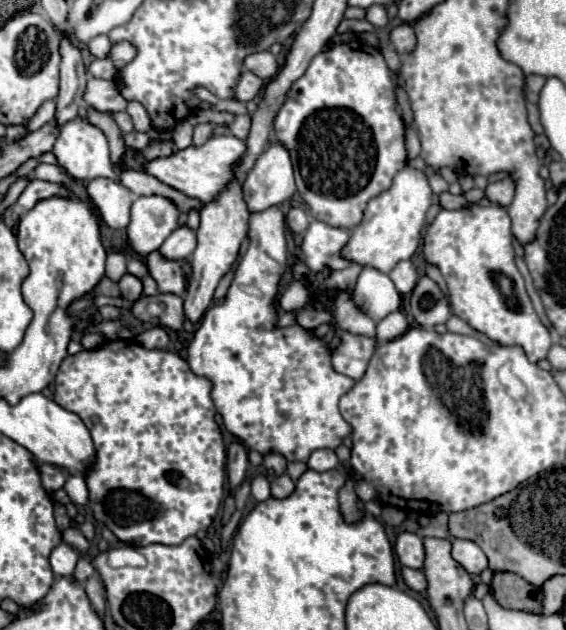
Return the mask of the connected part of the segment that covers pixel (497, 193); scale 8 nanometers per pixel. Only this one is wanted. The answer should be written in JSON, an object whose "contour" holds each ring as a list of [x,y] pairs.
{"contour":[[[504,178],[486,186],[486,198],[500,206],[508,206],[514,198],[514,192],[516,192],[516,184],[512,178]]]}

